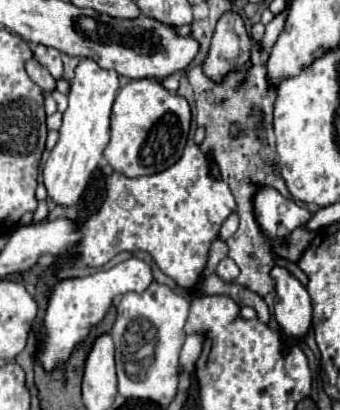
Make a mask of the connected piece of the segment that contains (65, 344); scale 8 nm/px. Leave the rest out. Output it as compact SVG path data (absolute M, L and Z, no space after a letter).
M131 256L129 260L117 264L109 270L101 270L91 276L69 278L69 280L59 282L51 292L49 308L45 314L47 340L39 354L39 362L43 364L43 368L51 370L69 358L69 354L75 350L75 346L85 340L91 326L103 320L105 312L109 310L109 306L113 302L113 296L119 296L125 292L143 292L151 282L153 282L151 266L135 256Z

